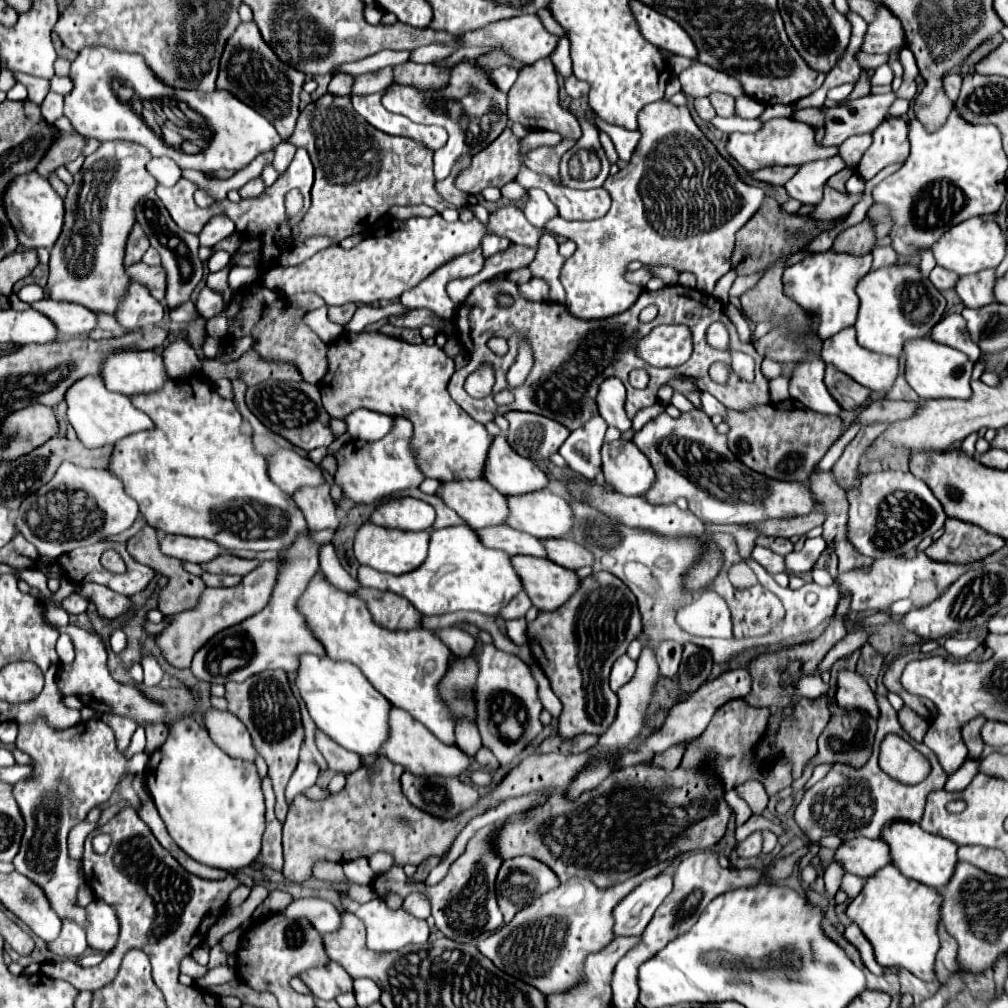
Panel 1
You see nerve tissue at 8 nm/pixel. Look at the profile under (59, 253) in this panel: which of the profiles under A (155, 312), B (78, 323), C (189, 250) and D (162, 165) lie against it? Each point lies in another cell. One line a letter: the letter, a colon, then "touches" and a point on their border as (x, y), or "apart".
A: touches (122, 299)
B: touches (74, 303)
C: touches (138, 201)
D: touches (150, 172)

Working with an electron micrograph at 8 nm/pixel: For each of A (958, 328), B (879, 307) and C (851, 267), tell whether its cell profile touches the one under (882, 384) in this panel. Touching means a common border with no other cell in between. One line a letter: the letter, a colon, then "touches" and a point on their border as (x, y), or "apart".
A: apart
B: touches (871, 349)
C: touches (838, 332)

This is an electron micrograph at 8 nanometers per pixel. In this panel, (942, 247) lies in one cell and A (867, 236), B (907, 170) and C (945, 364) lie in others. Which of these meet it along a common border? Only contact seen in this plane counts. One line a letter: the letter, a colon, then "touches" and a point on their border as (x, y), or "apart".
A: apart
B: touches (956, 225)
C: apart

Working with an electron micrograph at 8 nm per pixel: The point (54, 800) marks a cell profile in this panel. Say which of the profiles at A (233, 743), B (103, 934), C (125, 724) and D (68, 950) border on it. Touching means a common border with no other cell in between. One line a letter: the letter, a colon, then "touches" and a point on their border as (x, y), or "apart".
A: apart
B: touches (87, 918)
C: touches (113, 734)
D: touches (75, 922)

